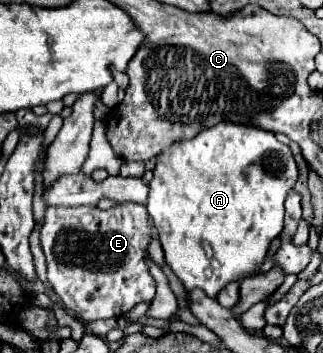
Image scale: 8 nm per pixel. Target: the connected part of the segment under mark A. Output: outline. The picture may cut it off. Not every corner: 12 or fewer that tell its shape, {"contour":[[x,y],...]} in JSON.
{"contour":[[217,123],[157,157],[147,211],[185,289],[255,275],[297,163]]}

